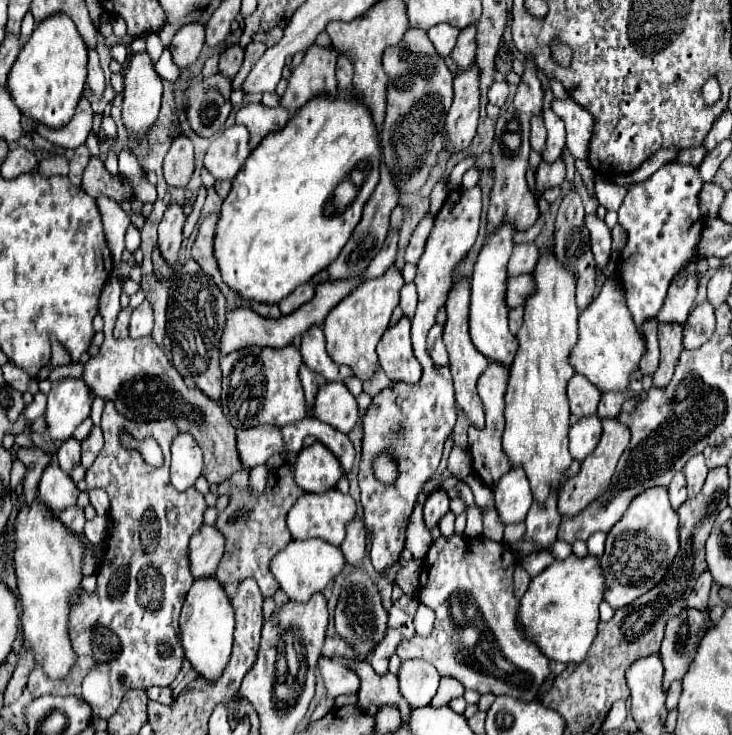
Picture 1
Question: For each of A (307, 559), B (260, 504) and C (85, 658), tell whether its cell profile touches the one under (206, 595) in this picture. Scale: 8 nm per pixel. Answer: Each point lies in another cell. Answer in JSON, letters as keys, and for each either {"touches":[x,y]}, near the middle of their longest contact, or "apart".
{"A":"apart","B":{"touches":[219,581]},"C":{"touches":[178,621]}}

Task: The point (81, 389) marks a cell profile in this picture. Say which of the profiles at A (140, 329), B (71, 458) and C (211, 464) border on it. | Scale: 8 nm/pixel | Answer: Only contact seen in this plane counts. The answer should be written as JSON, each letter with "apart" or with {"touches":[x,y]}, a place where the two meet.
{"A":"apart","B":{"touches":[65,439]},"C":{"touches":[88,385]}}

